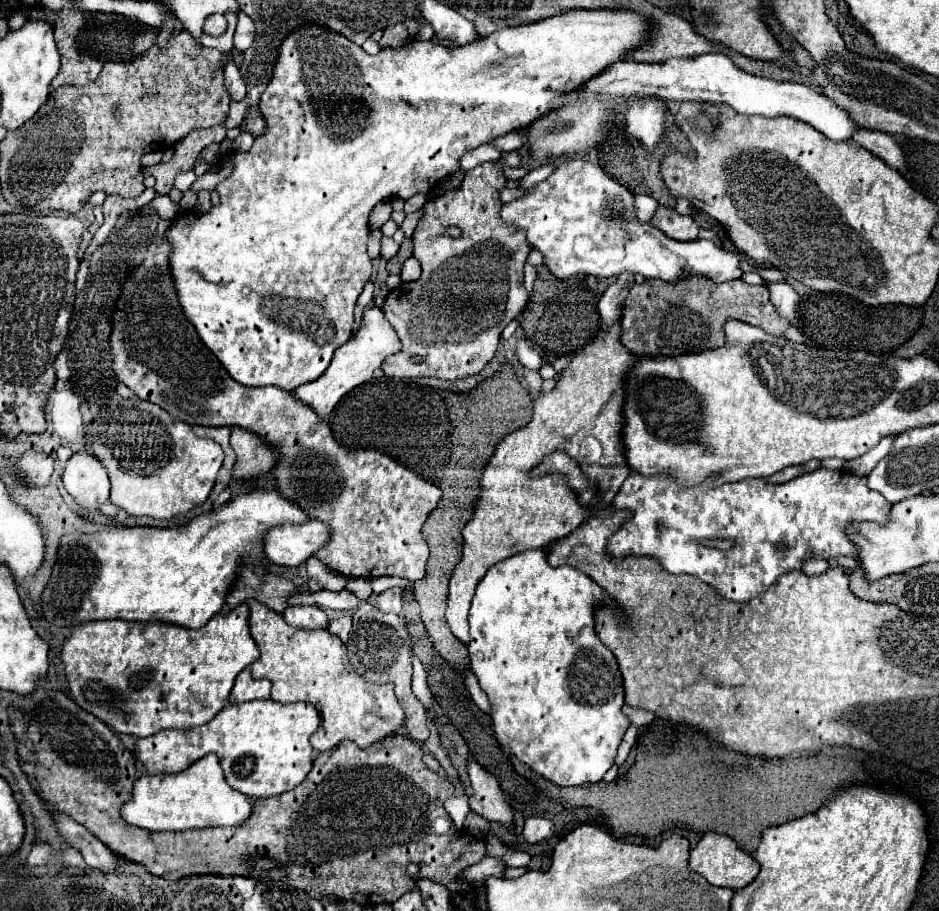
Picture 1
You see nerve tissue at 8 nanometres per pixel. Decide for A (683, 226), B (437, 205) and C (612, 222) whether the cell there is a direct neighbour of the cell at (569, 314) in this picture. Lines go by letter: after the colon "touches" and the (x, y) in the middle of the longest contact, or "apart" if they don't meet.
A: apart
B: touches (523, 310)
C: touches (560, 277)

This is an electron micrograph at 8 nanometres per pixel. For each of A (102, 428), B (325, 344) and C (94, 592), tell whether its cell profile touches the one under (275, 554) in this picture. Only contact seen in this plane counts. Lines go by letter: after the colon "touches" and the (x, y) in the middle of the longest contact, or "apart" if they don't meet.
A: apart
B: apart
C: touches (276, 526)

